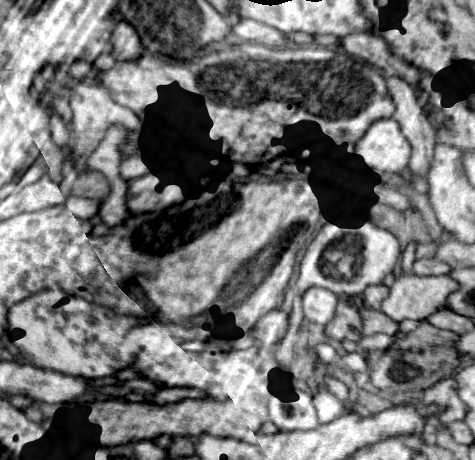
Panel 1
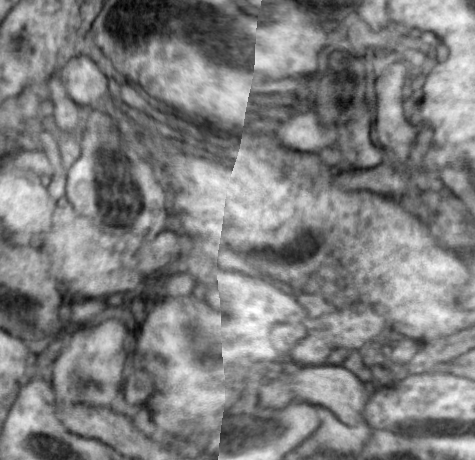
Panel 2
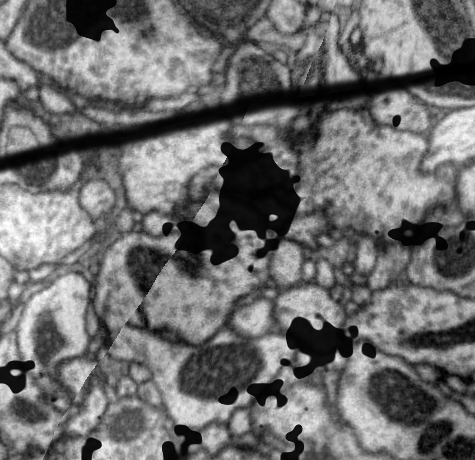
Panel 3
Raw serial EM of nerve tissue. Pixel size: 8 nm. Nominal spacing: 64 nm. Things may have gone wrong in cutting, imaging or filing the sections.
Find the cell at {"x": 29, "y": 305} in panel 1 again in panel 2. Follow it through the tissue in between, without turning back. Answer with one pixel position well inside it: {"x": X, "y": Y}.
{"x": 350, "y": 328}

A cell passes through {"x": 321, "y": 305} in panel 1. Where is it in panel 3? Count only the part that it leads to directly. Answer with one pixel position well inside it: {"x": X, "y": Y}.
{"x": 96, "y": 196}

